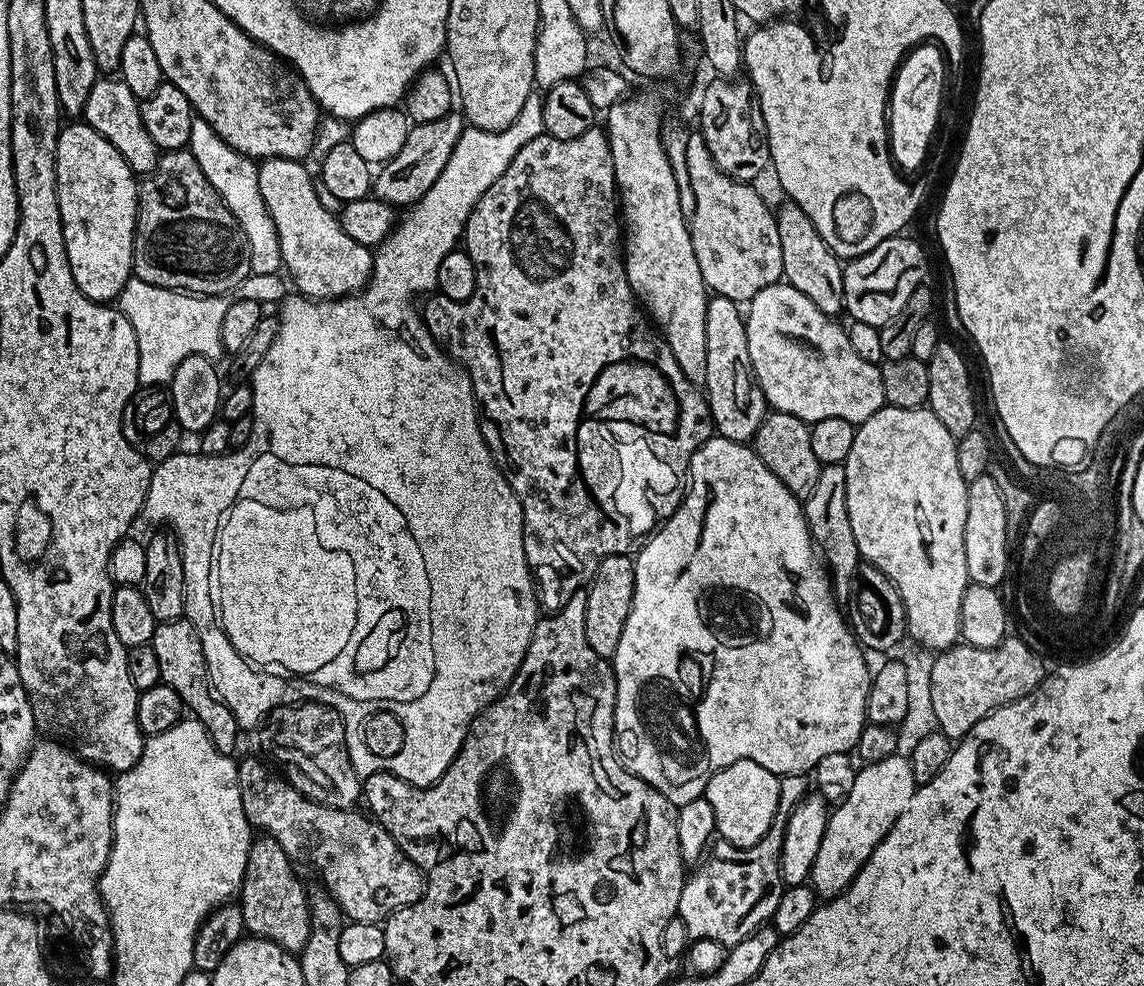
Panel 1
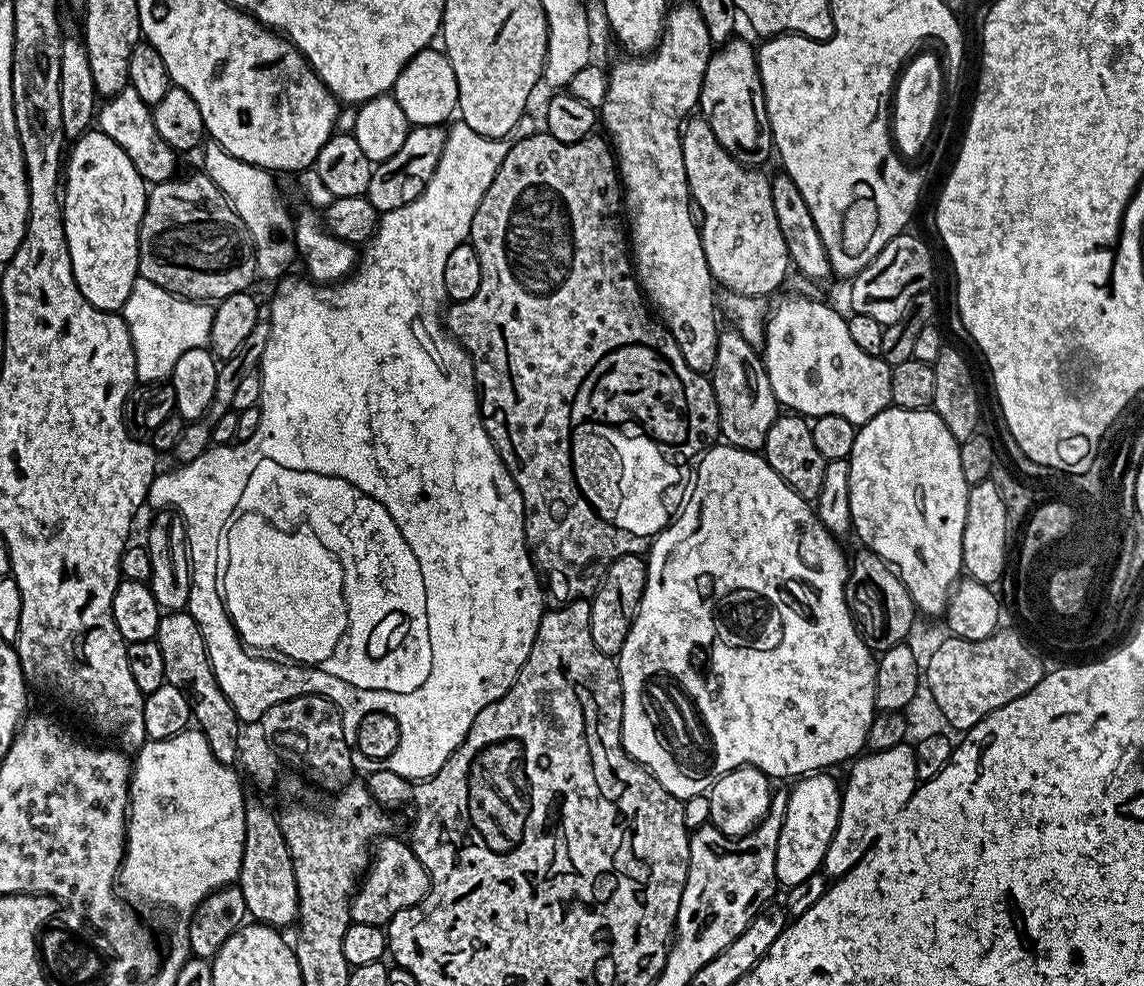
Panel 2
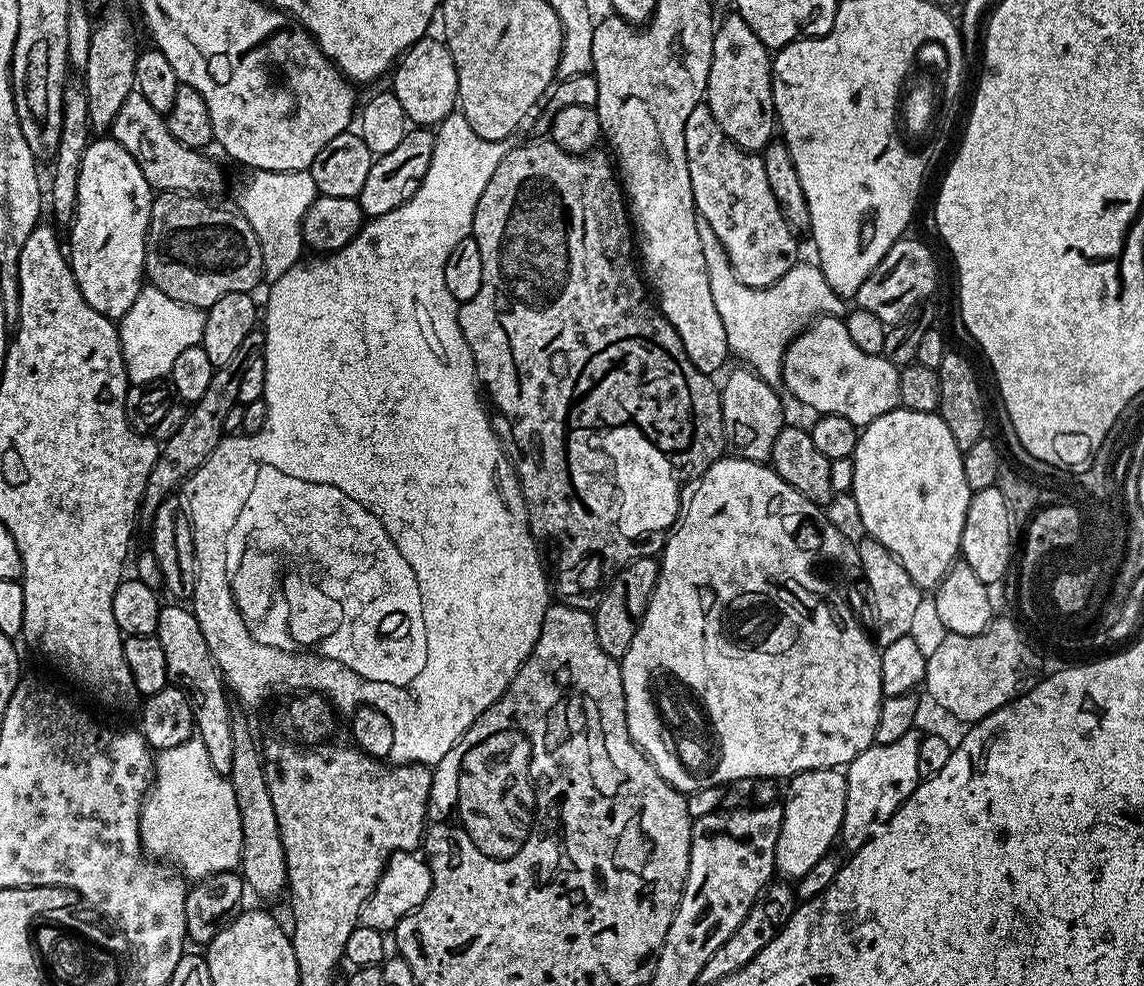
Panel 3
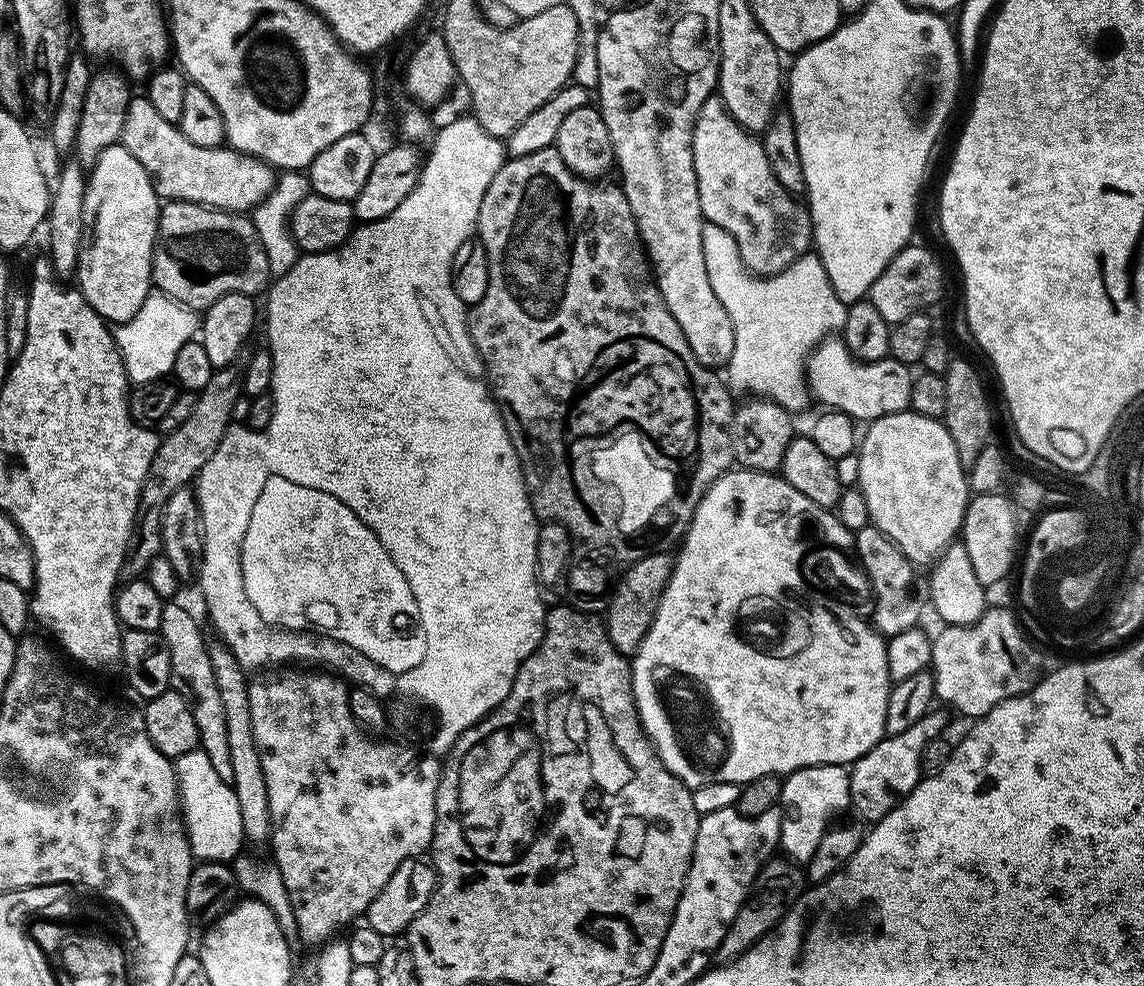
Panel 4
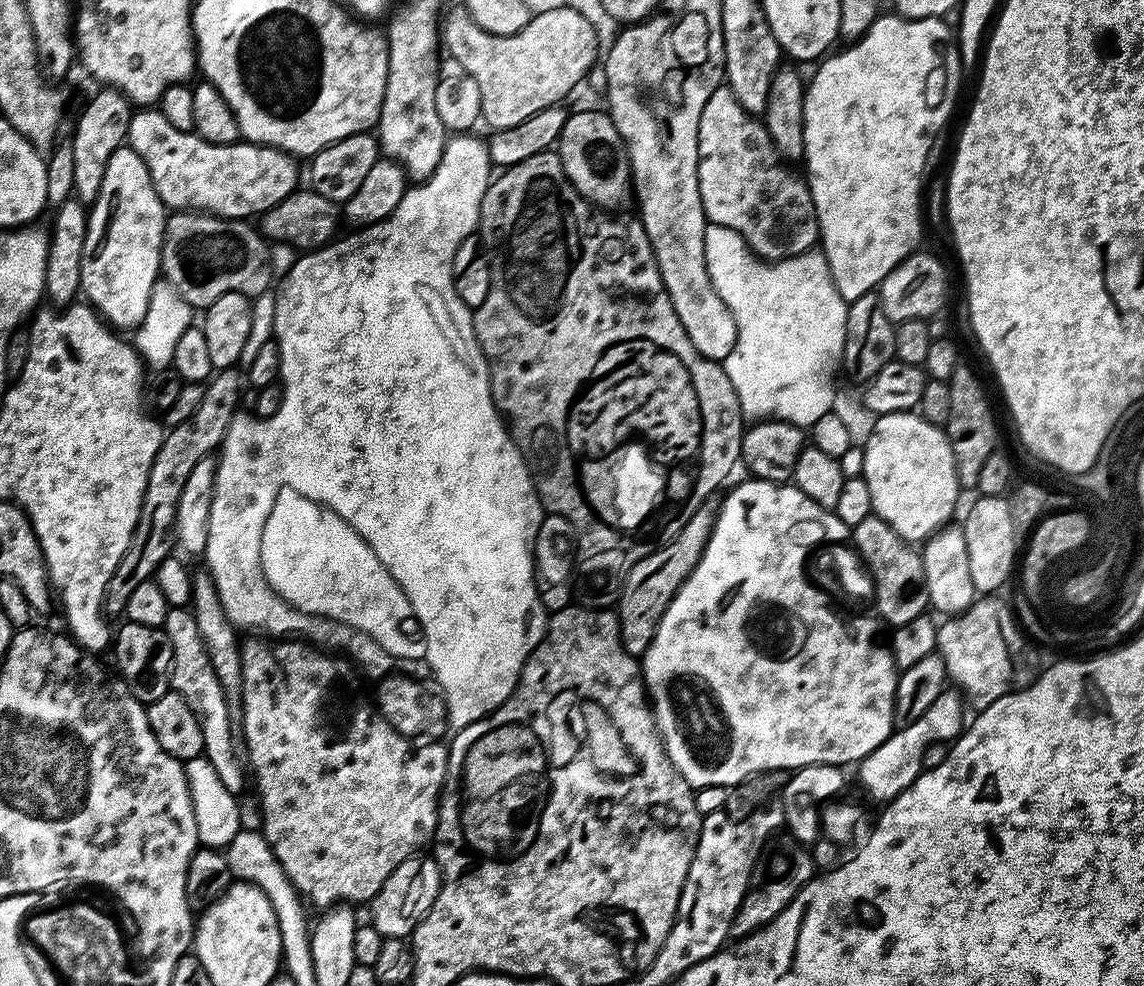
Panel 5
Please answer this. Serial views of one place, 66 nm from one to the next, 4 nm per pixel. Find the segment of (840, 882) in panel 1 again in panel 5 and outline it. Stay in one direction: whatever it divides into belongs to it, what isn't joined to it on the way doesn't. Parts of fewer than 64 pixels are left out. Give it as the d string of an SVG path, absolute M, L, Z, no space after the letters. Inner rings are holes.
M945 690L934 698L934 703L917 718L910 722L910 726L896 728L892 735L878 746L866 759L859 761L860 784L864 792L872 800L887 802L898 798L902 790L909 788L918 779L922 771L922 756L926 748L932 743L952 742L964 731L966 727L966 716L964 720L964 708L966 700L959 691Z

